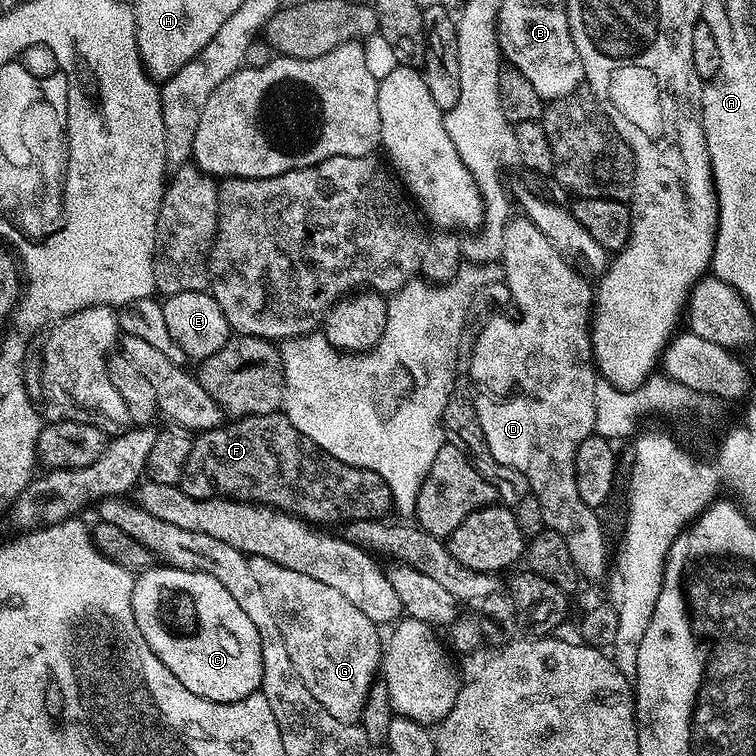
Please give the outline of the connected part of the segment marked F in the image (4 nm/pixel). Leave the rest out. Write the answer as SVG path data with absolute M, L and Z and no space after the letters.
M280 410L261 416L241 416L199 433L193 439L190 458L186 458L186 470L182 470L178 486L195 500L211 500L219 496L239 498L245 502L266 504L281 512L291 512L316 526L332 526L328 524L335 520L351 522L380 518L390 508L390 493L382 480L364 468L338 462L338 458L314 446L310 438L294 430L290 418Z

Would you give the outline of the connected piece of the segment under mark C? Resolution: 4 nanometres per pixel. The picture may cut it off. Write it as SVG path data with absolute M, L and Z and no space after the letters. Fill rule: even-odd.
M153 566L136 576L134 622L158 658L186 686L210 702L238 702L260 691L262 638L230 590L205 572Z

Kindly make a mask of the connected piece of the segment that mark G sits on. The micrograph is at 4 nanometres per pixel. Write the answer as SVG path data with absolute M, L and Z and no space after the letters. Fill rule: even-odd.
M248 557L248 565L258 586L266 598L266 606L270 606L270 614L282 634L282 642L286 642L286 654L290 662L294 662L294 670L308 684L310 694L338 722L359 721L364 703L368 700L368 691L372 688L382 664L382 632L354 602L349 602L338 590L326 586L326 582L318 582L318 578L310 578L306 574L298 574L298 570L290 570L286 566L278 566L270 562L270 558Z

